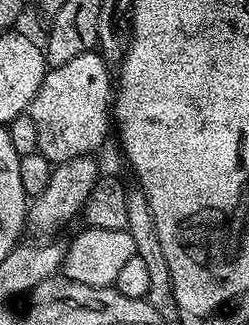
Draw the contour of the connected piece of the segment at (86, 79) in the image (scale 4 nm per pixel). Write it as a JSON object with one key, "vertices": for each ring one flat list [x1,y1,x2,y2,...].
{"vertices":[[96,50,79,53,79,57,46,70,43,85,39,85,39,93,35,93,27,114,35,121,38,151,53,164,93,155,111,135,115,83,109,80,109,71,110,64]]}

